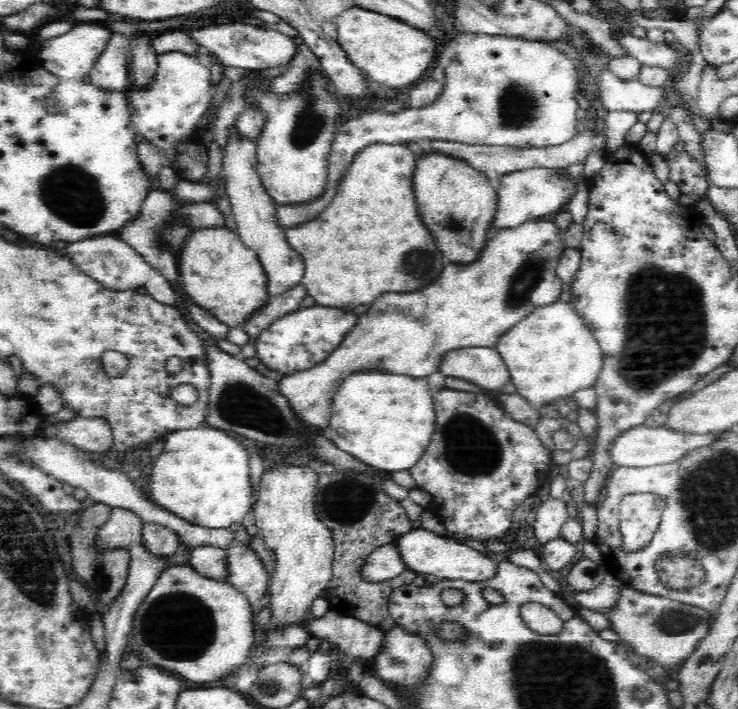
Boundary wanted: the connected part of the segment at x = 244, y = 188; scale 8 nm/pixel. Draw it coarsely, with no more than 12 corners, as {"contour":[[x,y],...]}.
{"contour":[[232,132],[222,189],[270,297],[303,276],[257,173],[257,140]]}

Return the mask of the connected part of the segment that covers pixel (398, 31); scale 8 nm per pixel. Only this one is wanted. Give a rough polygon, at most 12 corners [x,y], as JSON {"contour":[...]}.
{"contour":[[352,6],[337,43],[373,82],[402,91],[434,60],[436,38]]}

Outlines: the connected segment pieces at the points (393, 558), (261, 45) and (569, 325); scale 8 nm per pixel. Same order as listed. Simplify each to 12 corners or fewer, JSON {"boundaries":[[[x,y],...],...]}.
{"boundaries":[[[398,542],[370,554],[363,576],[370,582],[390,581],[407,569]],[[248,22],[193,25],[185,33],[223,65],[287,65],[292,37]],[[571,301],[494,346],[539,407],[596,384],[605,356]]]}

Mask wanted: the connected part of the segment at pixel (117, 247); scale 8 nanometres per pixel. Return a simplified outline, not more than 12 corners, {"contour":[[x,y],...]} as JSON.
{"contour":[[112,236],[71,242],[68,258],[116,292],[175,307],[158,269]]}

